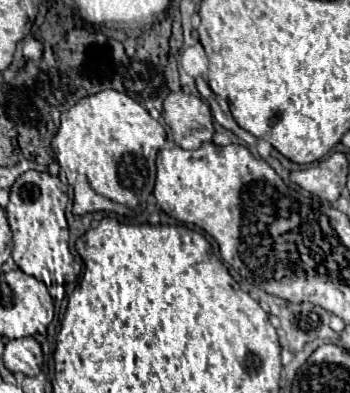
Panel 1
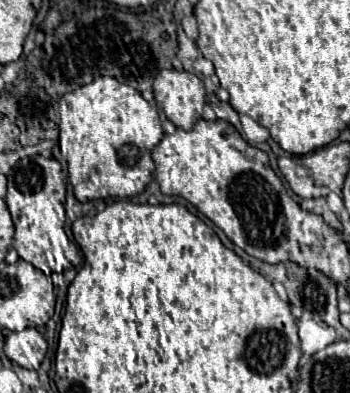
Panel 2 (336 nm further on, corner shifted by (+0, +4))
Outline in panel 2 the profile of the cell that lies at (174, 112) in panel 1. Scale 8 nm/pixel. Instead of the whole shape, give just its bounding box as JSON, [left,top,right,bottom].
[154,70,206,130]

